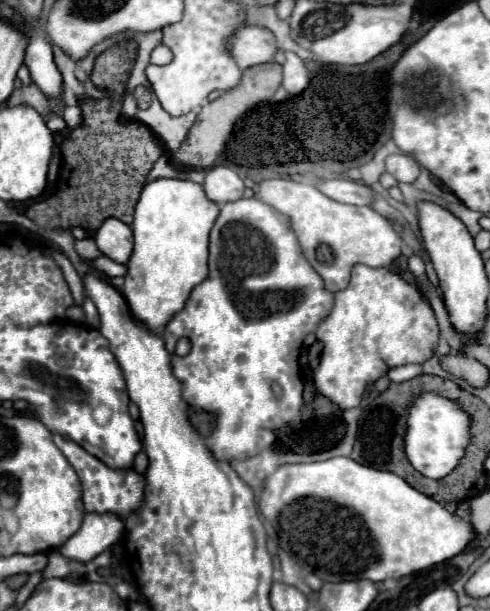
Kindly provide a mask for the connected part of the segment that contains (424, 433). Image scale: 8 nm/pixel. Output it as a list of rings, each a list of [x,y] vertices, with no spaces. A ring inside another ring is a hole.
[[[424,393],[410,405],[406,457],[410,459],[414,469],[420,471],[422,475],[430,479],[446,477],[464,455],[468,441],[470,441],[470,417],[458,403],[444,399],[436,393]]]

